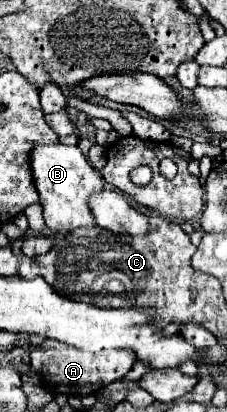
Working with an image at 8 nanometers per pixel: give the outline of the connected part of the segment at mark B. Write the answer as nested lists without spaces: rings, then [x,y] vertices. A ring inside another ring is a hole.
[[[61,143],[33,145],[29,153],[29,165],[33,183],[39,193],[39,203],[43,205],[43,217],[47,227],[53,233],[69,233],[77,227],[95,225],[93,215],[87,207],[87,199],[91,193],[103,189],[103,177],[97,173],[79,147],[65,147]]]

